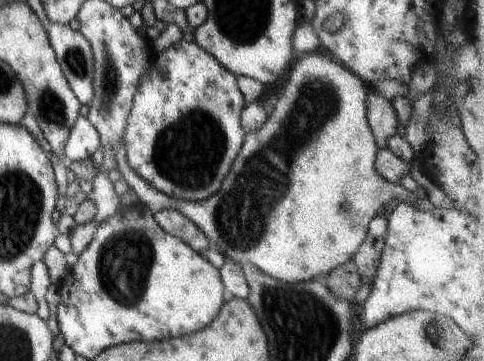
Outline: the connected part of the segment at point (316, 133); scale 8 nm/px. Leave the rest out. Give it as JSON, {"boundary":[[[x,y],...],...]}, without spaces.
{"boundary":[[[312,52],[309,53],[309,55],[303,54],[299,56],[298,60],[297,63],[293,63],[290,67],[292,73],[289,73],[289,79],[287,79],[287,83],[285,83],[283,95],[281,95],[279,101],[275,103],[275,109],[273,109],[273,112],[269,115],[267,122],[259,131],[255,131],[255,133],[246,133],[242,149],[237,155],[237,158],[233,161],[229,174],[223,179],[219,191],[211,195],[209,199],[205,199],[205,201],[182,201],[167,197],[167,195],[157,191],[155,187],[147,185],[141,177],[139,177],[137,173],[134,173],[131,167],[127,165],[123,140],[119,143],[119,147],[117,147],[116,151],[117,166],[115,170],[123,175],[125,183],[127,183],[130,190],[137,195],[139,198],[138,204],[149,209],[149,212],[153,215],[159,211],[163,211],[163,209],[179,211],[181,215],[187,217],[189,221],[207,237],[211,248],[217,249],[226,259],[231,259],[231,261],[237,263],[237,265],[249,263],[249,265],[253,265],[253,267],[259,269],[262,273],[282,283],[299,283],[299,281],[309,281],[309,279],[316,279],[319,276],[327,276],[335,267],[340,267],[352,261],[357,251],[361,248],[363,241],[365,241],[365,237],[367,237],[367,229],[371,219],[376,217],[379,212],[385,212],[386,206],[390,201],[393,201],[393,199],[396,199],[398,202],[413,203],[417,209],[421,209],[422,211],[430,211],[433,209],[433,205],[431,205],[427,198],[417,201],[417,197],[413,195],[414,193],[409,193],[409,191],[401,189],[399,185],[387,183],[387,181],[377,173],[374,163],[379,147],[377,143],[375,143],[373,131],[371,131],[366,117],[366,100],[369,87],[365,86],[365,83],[363,83],[355,73],[346,69],[343,65],[331,61],[331,59],[326,59],[323,55],[320,55],[320,53]]]}

